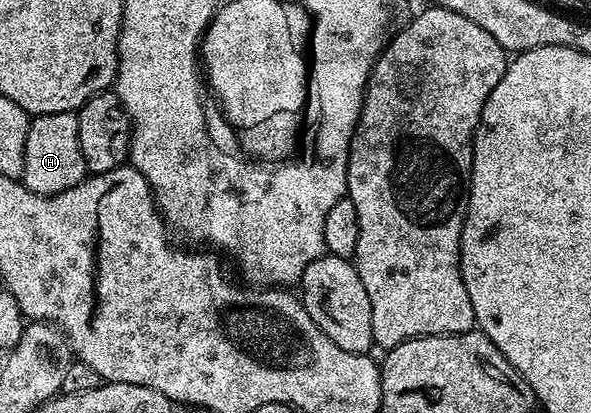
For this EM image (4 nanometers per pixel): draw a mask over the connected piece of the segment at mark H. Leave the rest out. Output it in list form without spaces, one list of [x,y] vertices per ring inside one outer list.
[[[38,113],[30,120],[30,131],[26,135],[26,159],[19,180],[25,187],[43,197],[53,197],[62,191],[70,191],[84,180],[88,168],[82,159],[82,147],[78,143],[78,119],[76,113]]]

